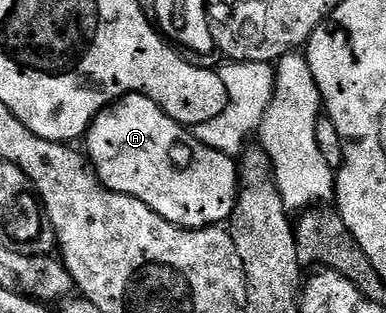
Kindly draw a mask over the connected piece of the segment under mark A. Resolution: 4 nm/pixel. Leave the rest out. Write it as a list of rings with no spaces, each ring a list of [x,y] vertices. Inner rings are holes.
[[[127,94],[99,113],[85,135],[85,153],[99,181],[118,194],[141,200],[162,218],[185,230],[219,226],[230,219],[239,197],[240,167],[236,159],[201,144],[188,127],[174,122],[167,113],[145,94]]]

